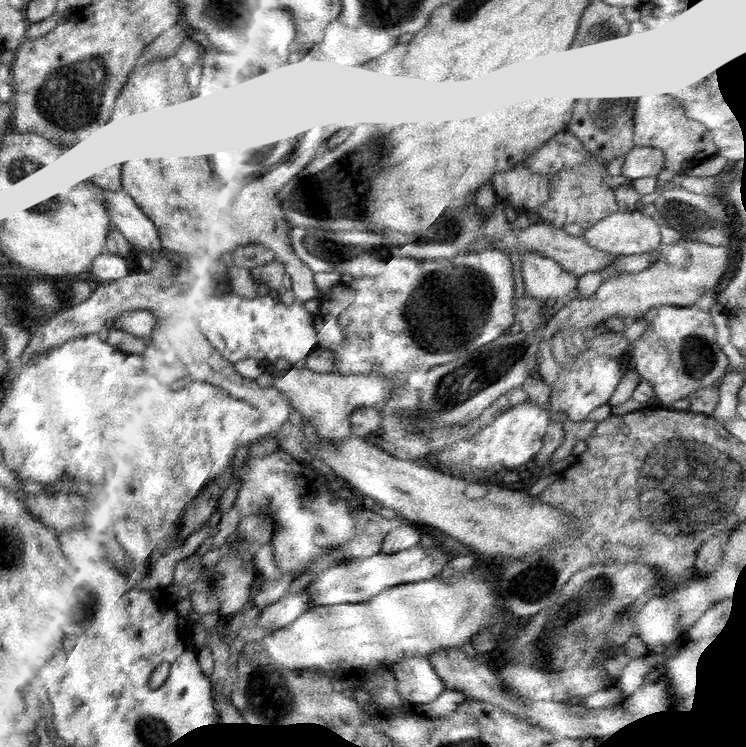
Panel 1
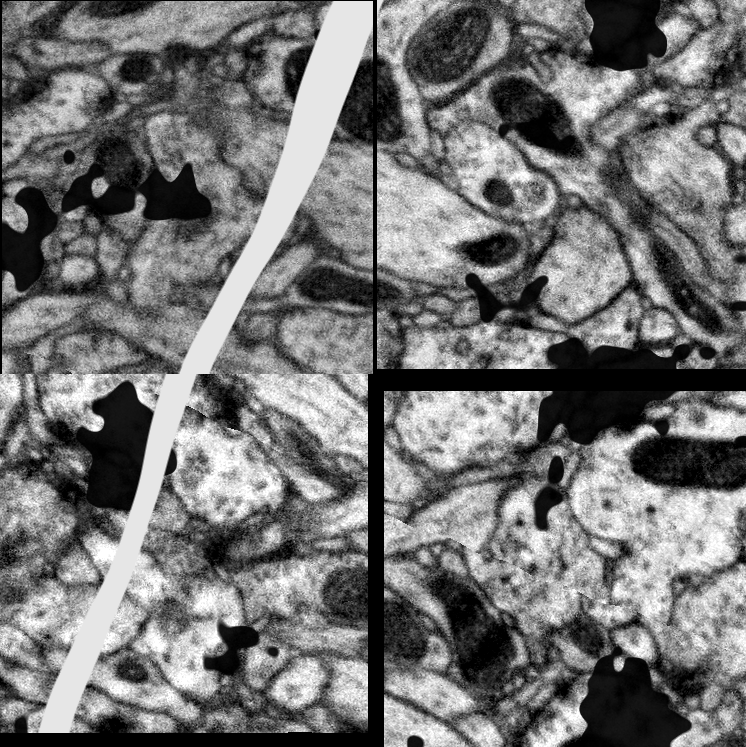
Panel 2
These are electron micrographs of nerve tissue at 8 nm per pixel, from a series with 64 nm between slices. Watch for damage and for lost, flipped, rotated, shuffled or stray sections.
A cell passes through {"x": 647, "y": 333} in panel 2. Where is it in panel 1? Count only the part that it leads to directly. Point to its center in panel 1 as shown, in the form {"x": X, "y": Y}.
{"x": 108, "y": 266}

